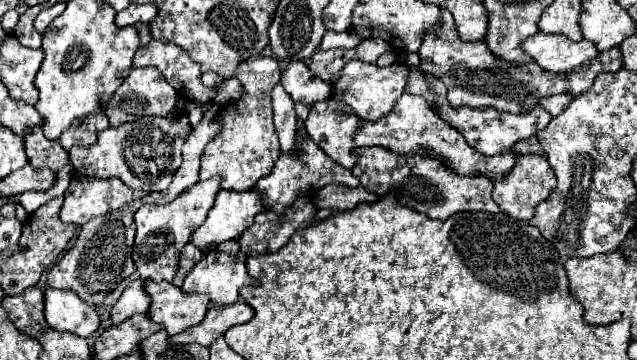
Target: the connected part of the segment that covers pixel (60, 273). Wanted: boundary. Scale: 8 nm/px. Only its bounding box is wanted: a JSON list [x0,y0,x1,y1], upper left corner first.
[48,204,136,304]

